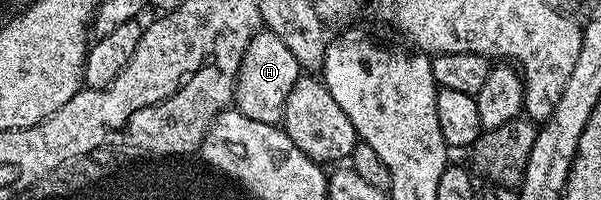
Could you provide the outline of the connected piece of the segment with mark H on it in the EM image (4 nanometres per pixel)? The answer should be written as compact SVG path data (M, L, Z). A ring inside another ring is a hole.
M259 30L248 42L248 50L244 50L244 58L240 62L234 87L233 107L240 114L244 114L244 118L252 118L255 122L275 126L281 125L284 102L299 75L298 62L287 46L284 46L276 34Z

